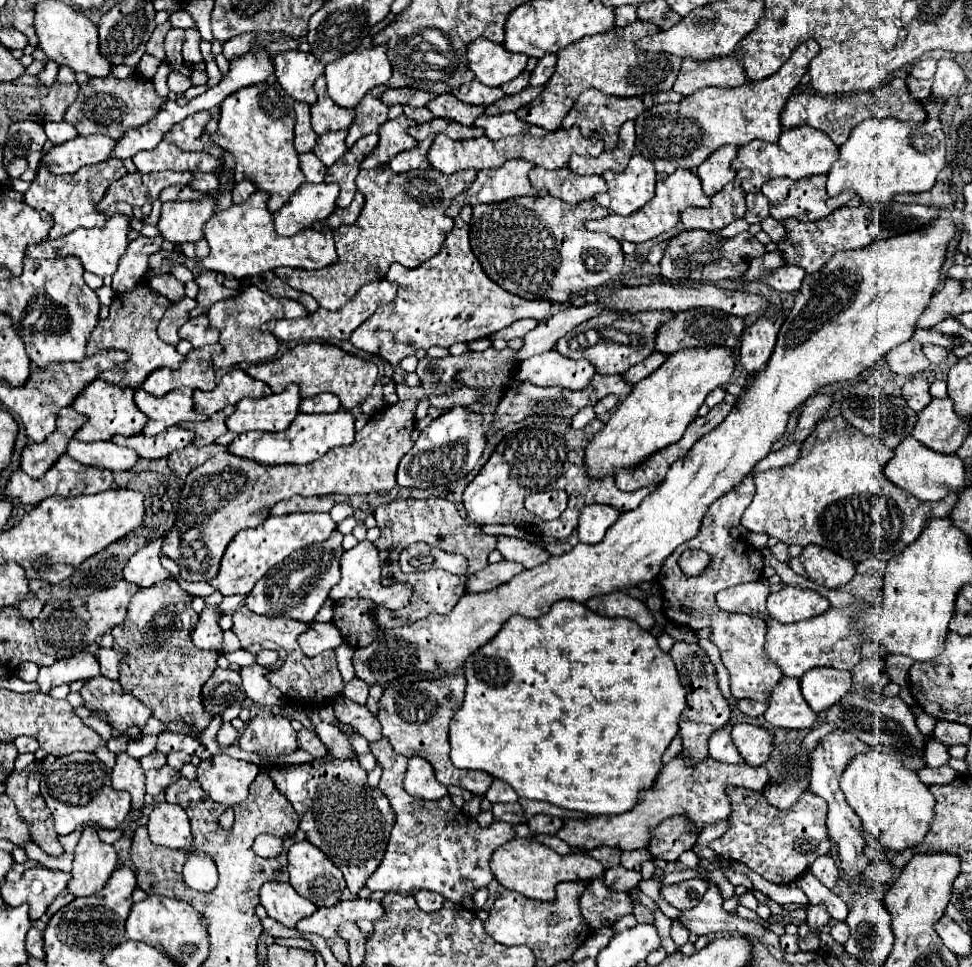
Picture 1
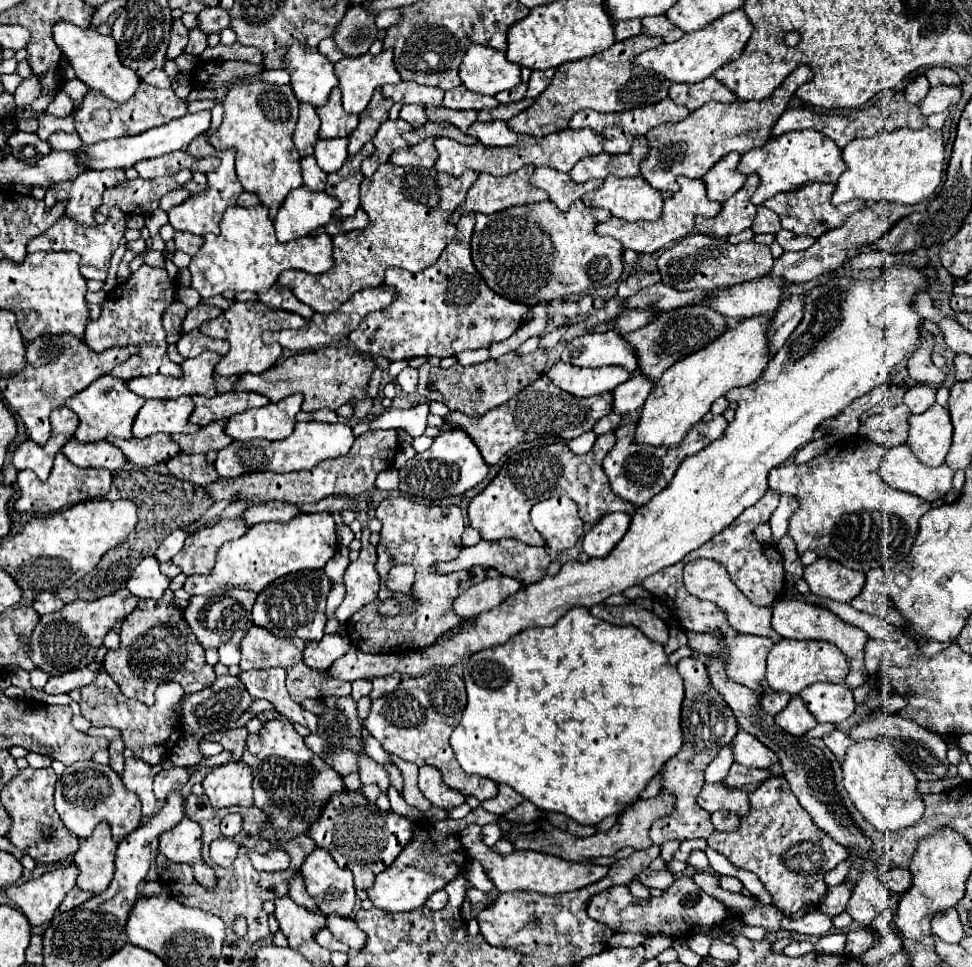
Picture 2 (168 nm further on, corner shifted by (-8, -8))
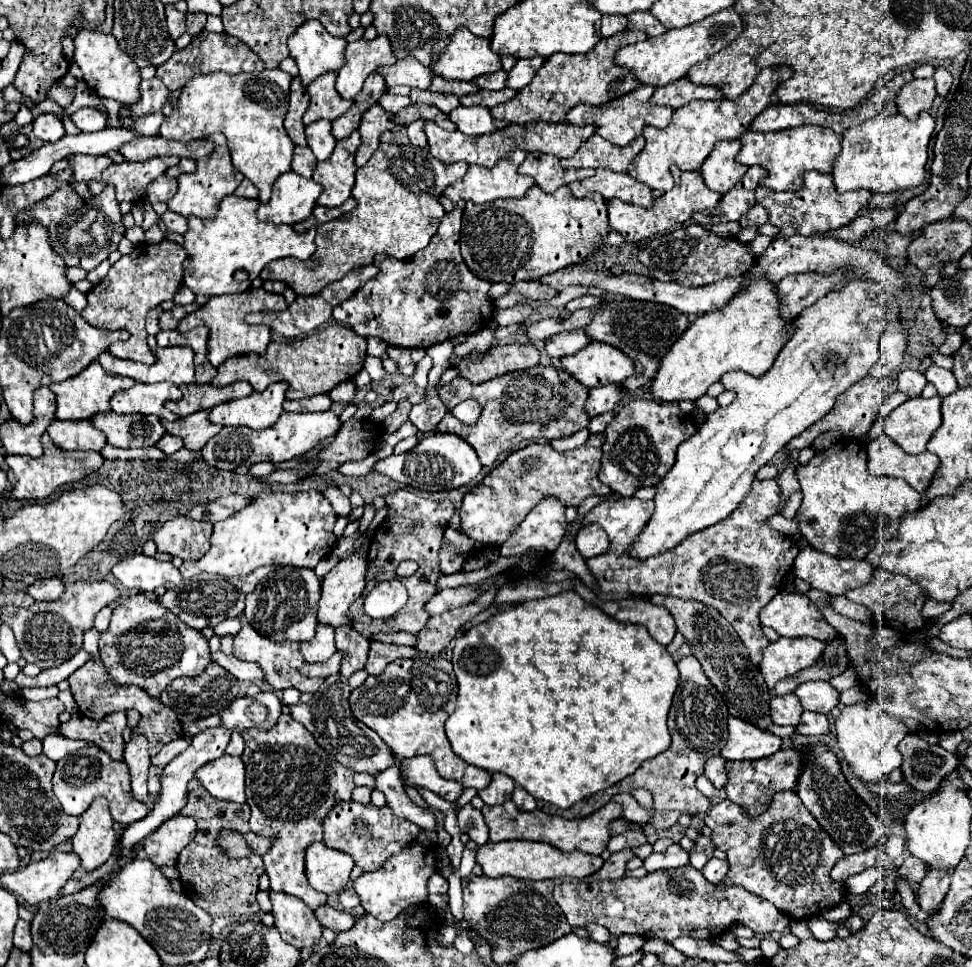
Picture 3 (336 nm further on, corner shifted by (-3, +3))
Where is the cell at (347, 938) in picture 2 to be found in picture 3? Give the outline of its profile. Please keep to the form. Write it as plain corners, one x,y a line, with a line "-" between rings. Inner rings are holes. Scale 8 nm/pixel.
280,715
270,731
250,729
242,733
246,747
242,761
246,765
246,803
252,809
250,829
270,837
272,845
264,855
264,871
270,877
270,889
300,897
310,909
326,903
326,895
312,889
304,873
304,853
310,843
322,841
324,815
336,801
350,801
354,791
354,771
340,765
314,741
312,733
290,715

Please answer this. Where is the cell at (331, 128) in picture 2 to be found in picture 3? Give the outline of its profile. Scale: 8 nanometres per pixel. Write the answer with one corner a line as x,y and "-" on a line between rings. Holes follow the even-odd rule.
324,73
322,77
318,77
306,87
310,93
310,107
302,117
304,125
310,125
312,121
318,121
318,119
334,121
336,117
348,111
352,101
342,99
336,93
334,81
336,81
336,73

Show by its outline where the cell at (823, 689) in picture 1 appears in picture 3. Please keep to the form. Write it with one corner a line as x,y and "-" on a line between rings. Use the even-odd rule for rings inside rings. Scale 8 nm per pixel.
826,681
800,683
794,691
806,711
818,711
828,715
838,705
838,691

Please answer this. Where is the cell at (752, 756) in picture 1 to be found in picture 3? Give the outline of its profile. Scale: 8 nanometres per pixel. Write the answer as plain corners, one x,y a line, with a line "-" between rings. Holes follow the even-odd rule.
738,717
728,719
728,741
720,755
728,761
734,759
762,759
774,755
782,745
782,739
762,731
760,727
742,721

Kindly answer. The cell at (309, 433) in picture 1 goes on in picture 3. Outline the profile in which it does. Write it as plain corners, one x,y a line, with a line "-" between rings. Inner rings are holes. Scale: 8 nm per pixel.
284,411
280,415
280,419
264,431
254,431
250,427
222,427
220,433
216,433
204,445
200,455
208,465
214,465
224,471
234,471
240,465
254,465
254,463
262,463
262,461
282,463
282,461
290,461
294,457
304,455
322,439
336,435
338,429
340,429
340,421
332,411
324,411
324,413
288,413
288,411

